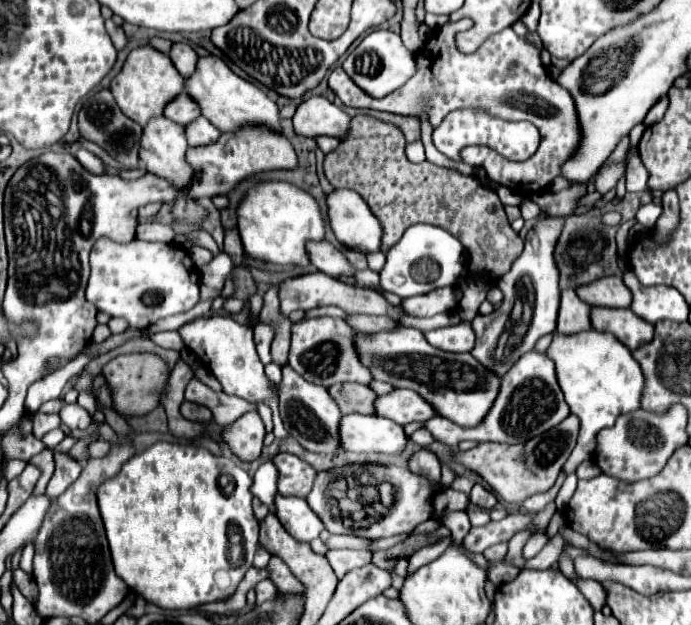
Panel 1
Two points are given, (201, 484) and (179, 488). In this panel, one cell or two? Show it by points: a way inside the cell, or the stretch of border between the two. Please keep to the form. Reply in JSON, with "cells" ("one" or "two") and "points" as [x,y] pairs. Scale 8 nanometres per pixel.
{"cells":"one","points":[[190,482]]}

